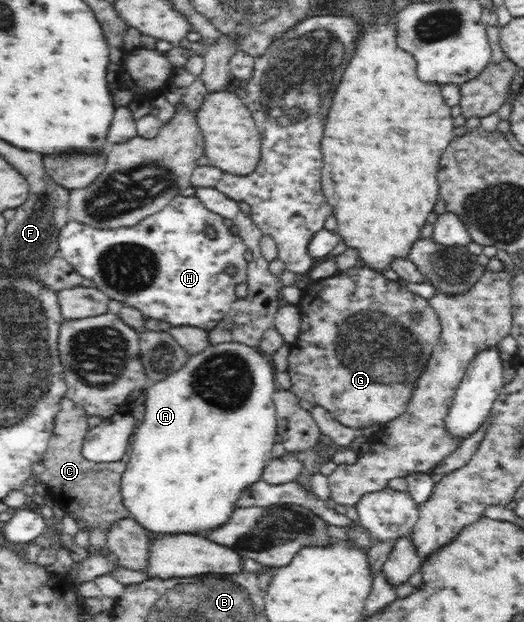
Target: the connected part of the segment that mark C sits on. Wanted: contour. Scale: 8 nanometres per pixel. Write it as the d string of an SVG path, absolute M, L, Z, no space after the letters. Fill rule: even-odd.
M68 397L61 398L57 420L52 426L55 430L47 451L41 458L40 464L45 468L34 476L35 480L46 486L46 495L57 506L80 524L87 532L100 530L107 534L109 528L123 518L129 516L129 510L122 505L120 494L120 476L125 470L125 459L115 462L99 462L87 459L82 453L85 436L89 430L87 413L79 404Z

